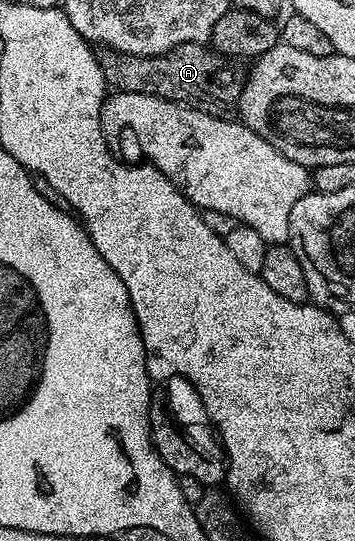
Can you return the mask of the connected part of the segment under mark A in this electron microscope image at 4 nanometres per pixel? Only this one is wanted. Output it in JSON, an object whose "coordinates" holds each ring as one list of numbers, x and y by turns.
{"coordinates":[[178,44,171,52,160,56,134,56,124,52,114,52,111,48,103,48,98,53,99,65,103,71,103,78,112,89,133,94,149,94,153,98,165,98,178,104,189,104,191,107,208,112,210,116,226,117,227,112,236,107,239,95,243,89,244,77,239,76,236,66,226,56,202,44]]}

